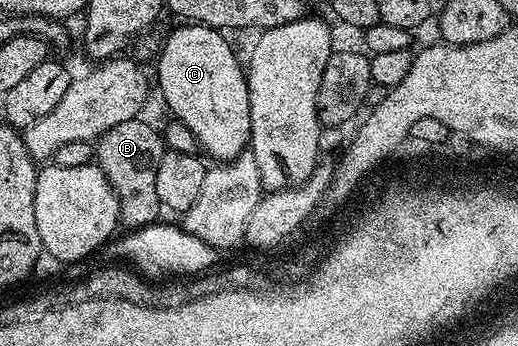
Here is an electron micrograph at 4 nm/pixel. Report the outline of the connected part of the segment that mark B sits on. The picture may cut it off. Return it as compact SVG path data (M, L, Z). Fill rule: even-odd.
M139 119L111 126L111 130L107 130L95 142L95 163L103 170L110 186L115 190L121 215L120 223L126 229L145 228L162 219L163 209L159 202L159 193L155 190L155 174L166 151L162 133Z

